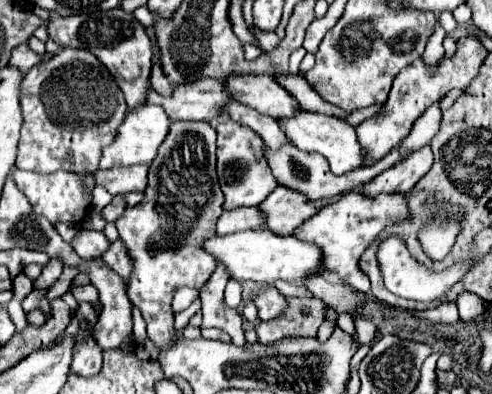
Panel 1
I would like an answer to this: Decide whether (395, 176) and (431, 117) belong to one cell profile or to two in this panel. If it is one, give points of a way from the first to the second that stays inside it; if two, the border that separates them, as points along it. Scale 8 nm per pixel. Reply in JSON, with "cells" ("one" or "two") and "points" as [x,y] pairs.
{"cells":"two","points":[[401,159],[405,159],[408,155],[411,155],[415,150],[420,150],[422,149],[422,147],[429,145]]}

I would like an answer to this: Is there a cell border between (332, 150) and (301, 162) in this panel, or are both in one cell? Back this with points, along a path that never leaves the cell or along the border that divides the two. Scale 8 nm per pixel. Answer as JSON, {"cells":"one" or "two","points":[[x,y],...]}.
{"cells":"two","points":[[289,142],[292,142],[300,151],[323,155],[327,159],[334,175],[344,175],[348,171],[364,167]]}

